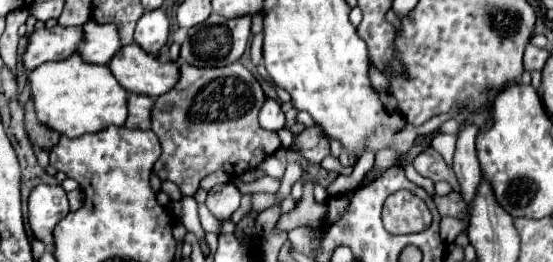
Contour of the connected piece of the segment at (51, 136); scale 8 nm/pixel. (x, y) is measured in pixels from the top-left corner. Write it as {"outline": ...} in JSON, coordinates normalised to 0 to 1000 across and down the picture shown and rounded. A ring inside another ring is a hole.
{"outline":[[[58,378],[47,393],[47,408],[43,408],[43,416],[47,416],[47,431],[43,431],[43,485],[47,485],[51,538],[54,538],[58,553],[65,553],[65,561],[80,569],[80,576],[90,576],[90,569],[105,546],[108,515],[105,515],[101,500],[90,500],[87,485],[80,485],[80,477],[72,477],[72,469],[69,469]]]}

